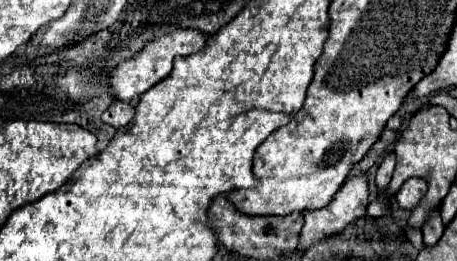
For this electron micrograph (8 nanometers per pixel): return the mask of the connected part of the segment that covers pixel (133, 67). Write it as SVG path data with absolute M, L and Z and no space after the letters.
M188 29L188 31L174 31L170 35L164 35L162 39L154 39L150 41L136 57L132 57L130 61L124 61L122 65L118 65L114 69L114 75L110 77L110 85L114 87L114 95L118 99L124 99L124 101L130 101L142 93L146 93L152 85L156 85L158 81L166 79L172 71L172 61L176 55L192 55L196 51L200 51L204 45L206 45L206 35L196 31L196 29Z

